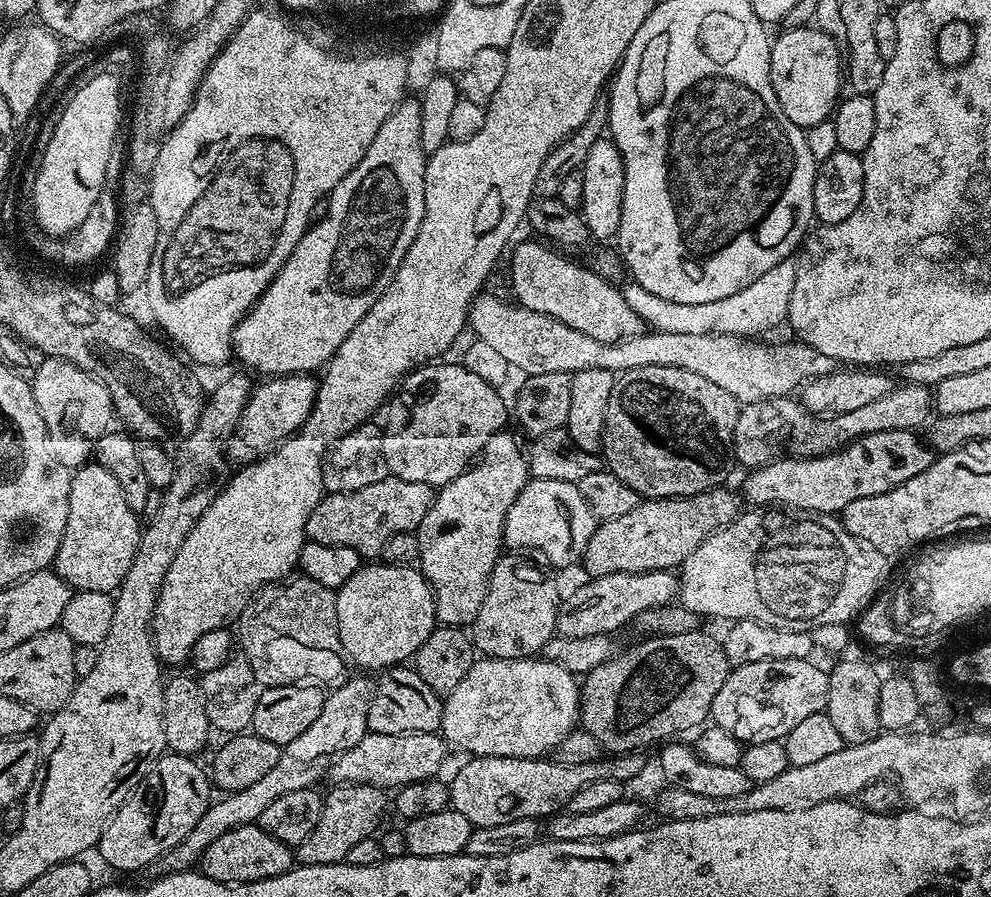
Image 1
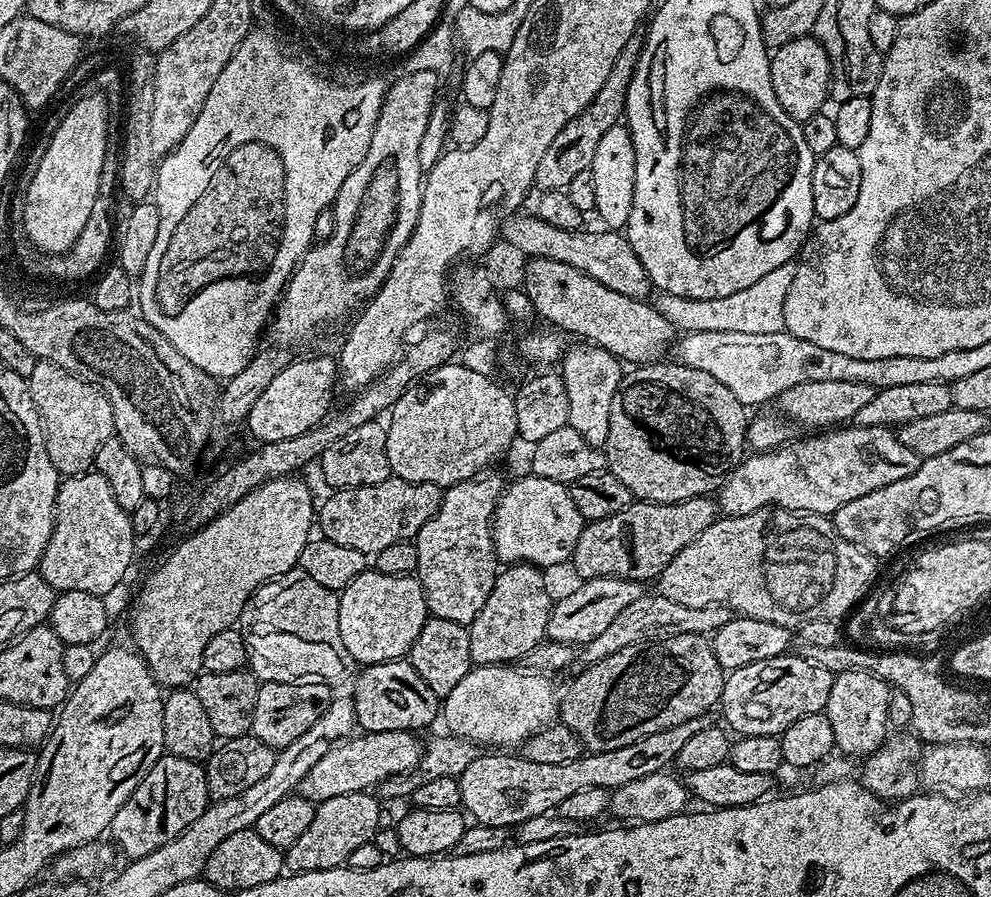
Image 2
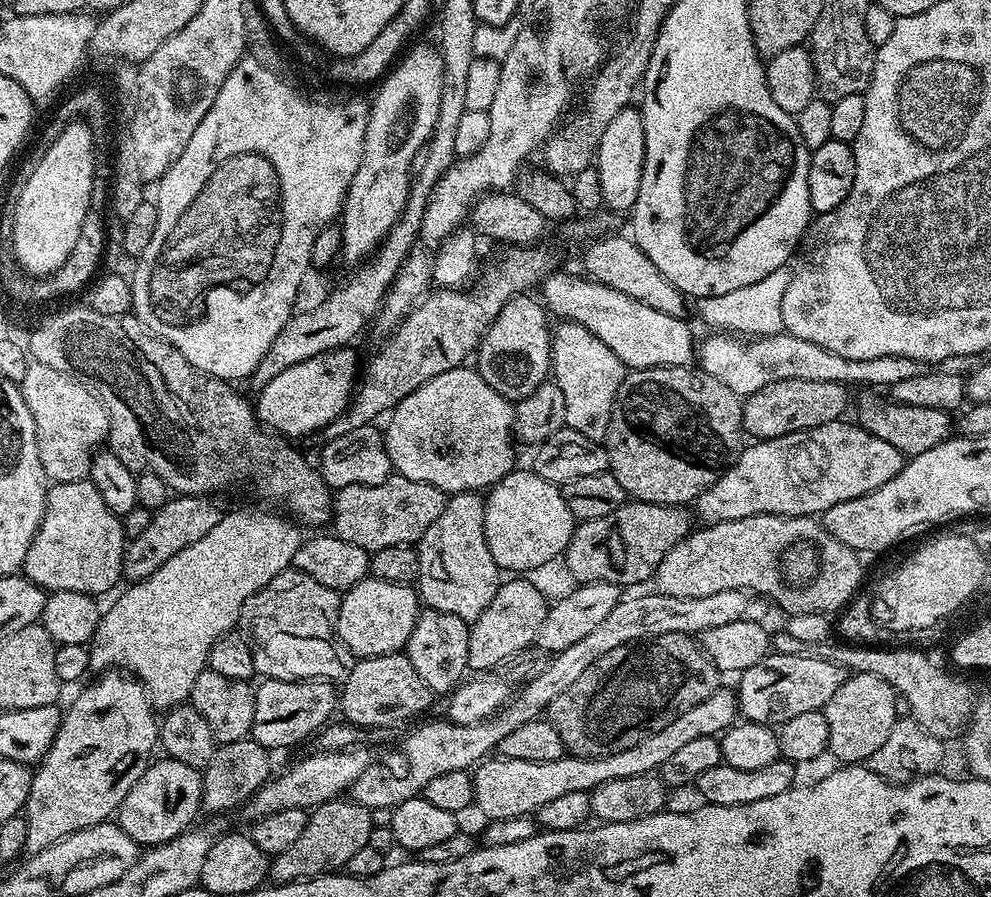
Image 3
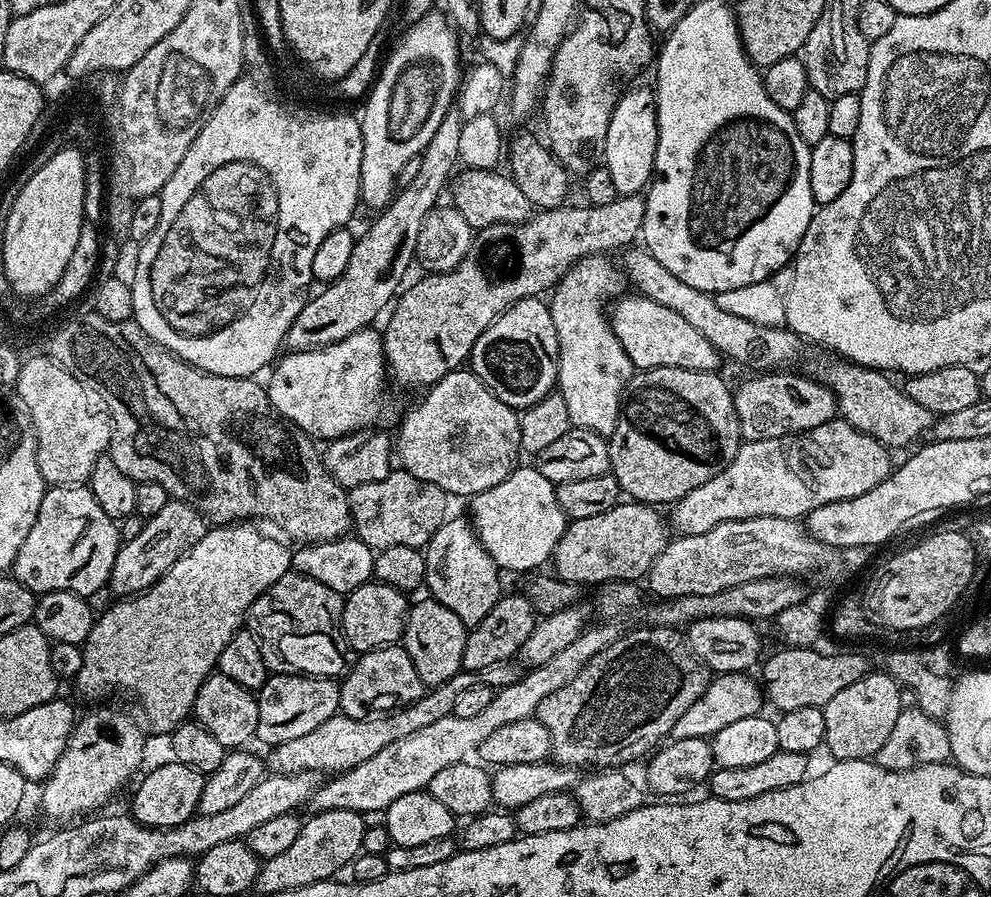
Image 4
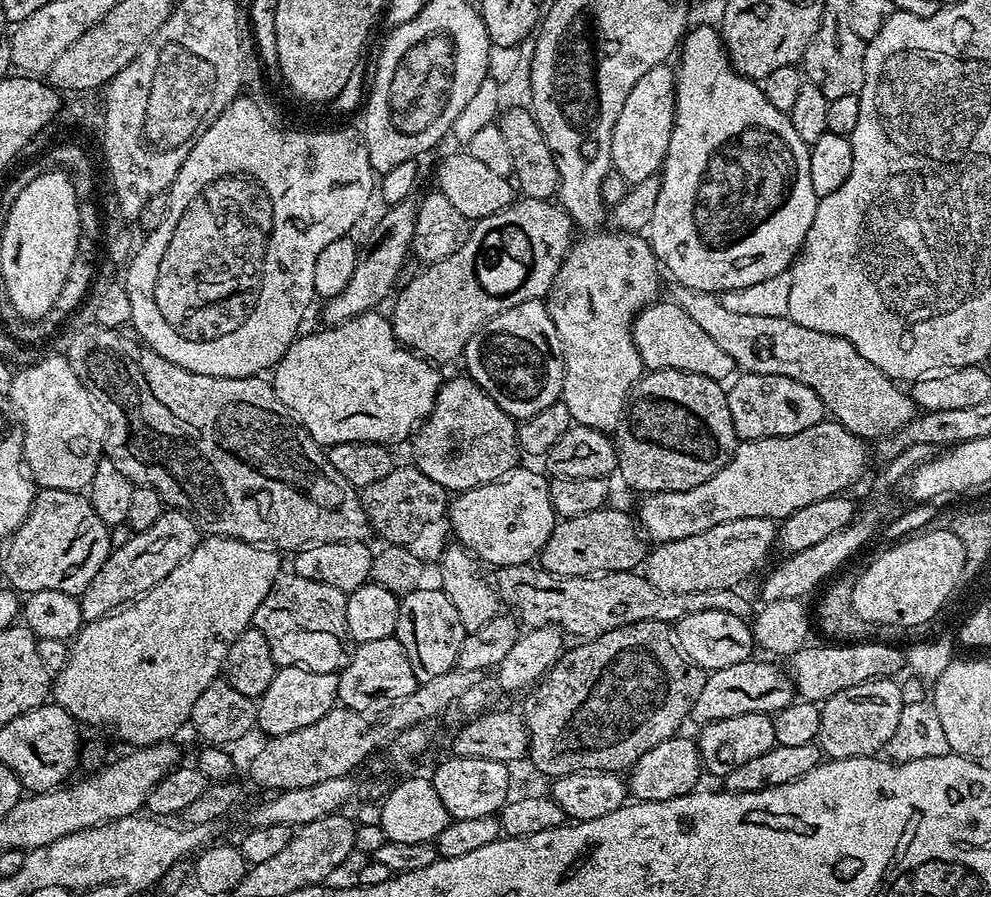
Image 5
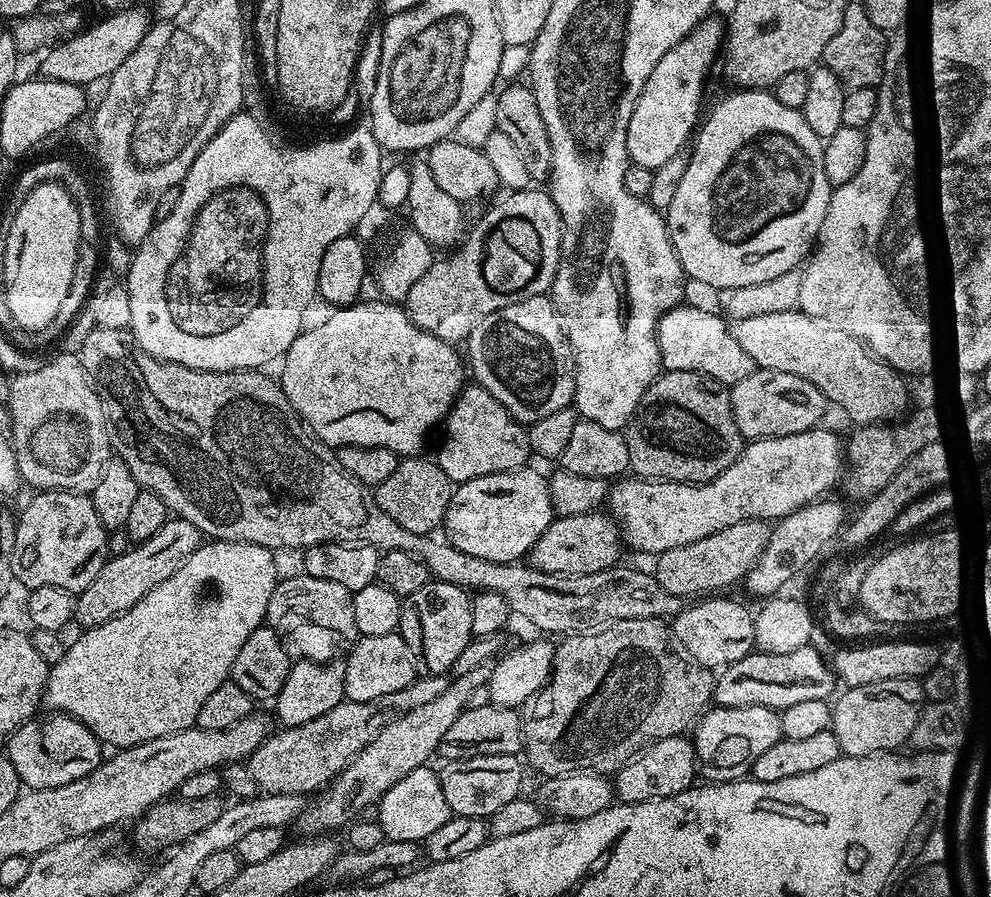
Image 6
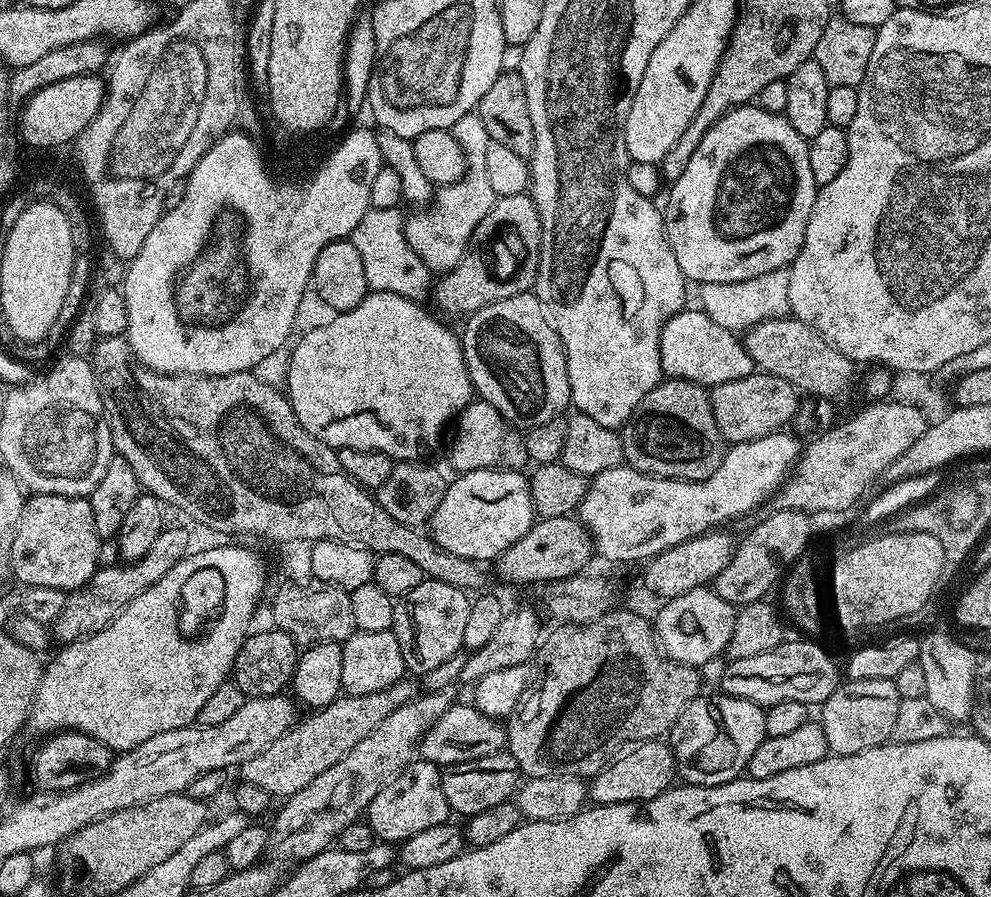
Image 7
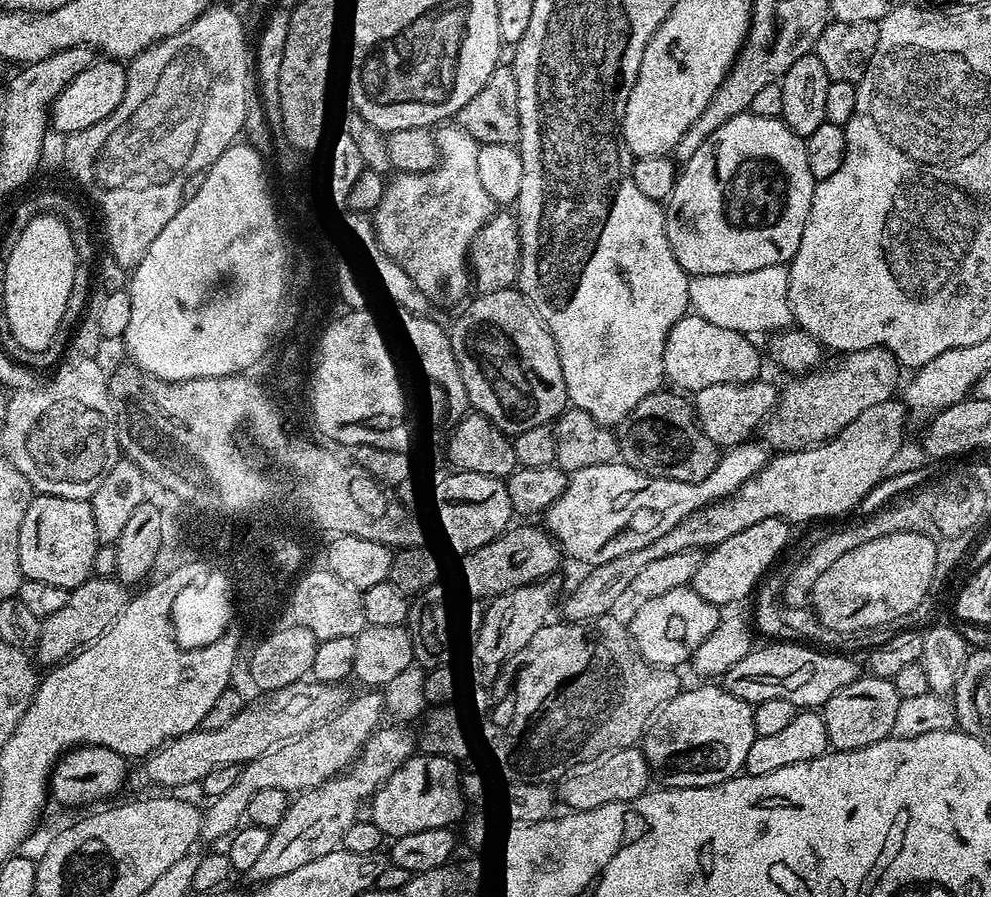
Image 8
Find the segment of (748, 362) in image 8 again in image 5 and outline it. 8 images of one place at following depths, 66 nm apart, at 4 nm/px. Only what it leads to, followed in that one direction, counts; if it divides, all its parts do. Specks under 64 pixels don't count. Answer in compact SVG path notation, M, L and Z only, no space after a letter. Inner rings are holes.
M653 302L647 308L642 308L632 321L632 341L645 369L669 368L702 374L711 380L727 381L734 372L730 354L726 354L726 350L722 350L722 346L718 346L718 342L714 342L714 338L710 338L710 334L706 334L706 330L702 330L702 326L698 326L690 314L686 314L686 310L674 302L660 303Z

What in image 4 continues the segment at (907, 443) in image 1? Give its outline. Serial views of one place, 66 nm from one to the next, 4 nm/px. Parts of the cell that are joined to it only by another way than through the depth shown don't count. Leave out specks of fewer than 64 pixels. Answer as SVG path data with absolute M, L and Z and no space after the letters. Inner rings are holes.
M839 418L793 436L750 440L741 443L726 470L671 505L670 524L679 535L693 536L722 522L746 518L807 518L826 502L842 502L874 490L892 473L892 456L883 444Z

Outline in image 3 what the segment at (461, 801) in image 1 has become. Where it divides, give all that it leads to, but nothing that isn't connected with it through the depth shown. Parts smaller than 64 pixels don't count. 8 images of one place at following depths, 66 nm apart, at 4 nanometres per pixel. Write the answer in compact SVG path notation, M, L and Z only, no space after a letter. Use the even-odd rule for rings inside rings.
M721 686L706 698L706 702L698 702L686 714L674 718L670 726L662 726L654 734L642 738L642 742L634 742L634 746L626 750L618 750L618 754L605 756L573 756L565 754L554 762L526 762L525 760L506 760L488 758L475 765L472 777L472 799L475 807L488 820L502 818L518 818L535 814L539 808L546 806L561 794L571 794L573 790L591 793L602 782L614 782L614 778L634 778L647 772L655 773L663 769L673 754L681 746L686 746L694 738L707 736L719 737L728 731L738 720L738 696L727 686Z

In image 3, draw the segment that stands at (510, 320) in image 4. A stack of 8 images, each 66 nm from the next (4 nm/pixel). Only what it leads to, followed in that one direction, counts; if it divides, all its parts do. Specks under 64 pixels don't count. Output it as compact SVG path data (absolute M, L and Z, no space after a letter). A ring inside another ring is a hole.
M532 294L510 298L474 353L474 364L480 377L494 386L498 394L513 402L534 394L534 390L538 390L538 386L542 386L550 376L553 329L550 324L548 328L550 316L545 305L537 297L536 300Z

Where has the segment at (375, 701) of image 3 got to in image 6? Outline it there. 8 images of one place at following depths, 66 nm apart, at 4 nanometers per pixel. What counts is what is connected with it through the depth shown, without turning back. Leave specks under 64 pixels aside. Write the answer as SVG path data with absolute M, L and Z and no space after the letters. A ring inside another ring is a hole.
M399 631L360 636L351 645L344 660L344 695L354 702L374 702L374 698L386 698L386 694L394 694L417 679L418 668L416 672L415 667L414 654Z

